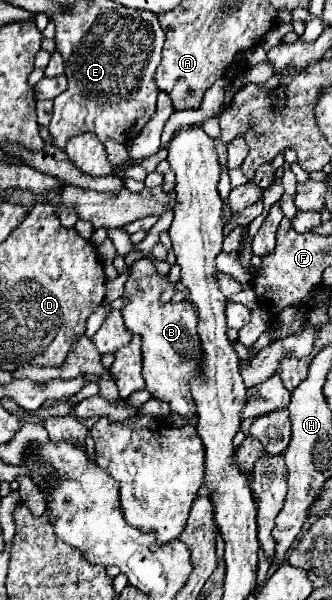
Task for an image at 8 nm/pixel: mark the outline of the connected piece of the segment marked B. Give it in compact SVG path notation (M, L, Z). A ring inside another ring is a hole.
M151 258L135 260L129 268L123 298L127 300L121 314L125 326L141 336L143 354L143 378L153 398L167 402L173 412L181 416L193 416L193 400L189 396L189 380L197 374L201 360L201 342L197 336L197 312L191 300L185 302L161 302L161 292L167 288L167 276L161 276Z

